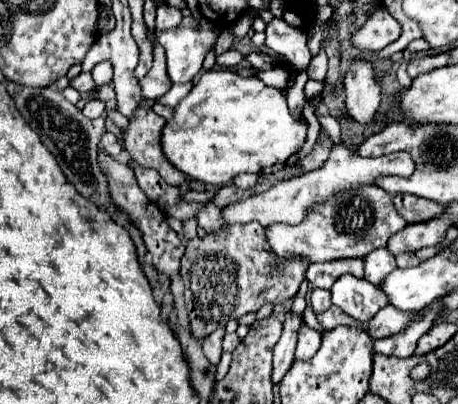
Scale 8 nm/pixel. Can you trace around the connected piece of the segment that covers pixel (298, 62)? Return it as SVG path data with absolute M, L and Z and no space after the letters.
M281 17L273 19L267 29L267 41L265 45L269 45L275 53L287 57L287 61L291 65L295 65L299 71L305 71L311 59L303 59L309 57L309 49L307 49L307 33L303 29L295 29L291 25L287 25Z

